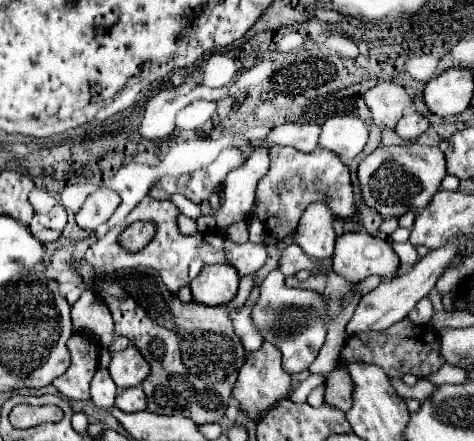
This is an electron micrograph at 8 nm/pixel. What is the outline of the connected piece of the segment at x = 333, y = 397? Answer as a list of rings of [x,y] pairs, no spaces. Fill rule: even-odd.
[[[336,367],[326,377],[324,385],[326,385],[326,393],[324,393],[326,405],[332,405],[332,407],[346,413],[352,407],[352,381],[350,381],[350,375],[342,367]]]

